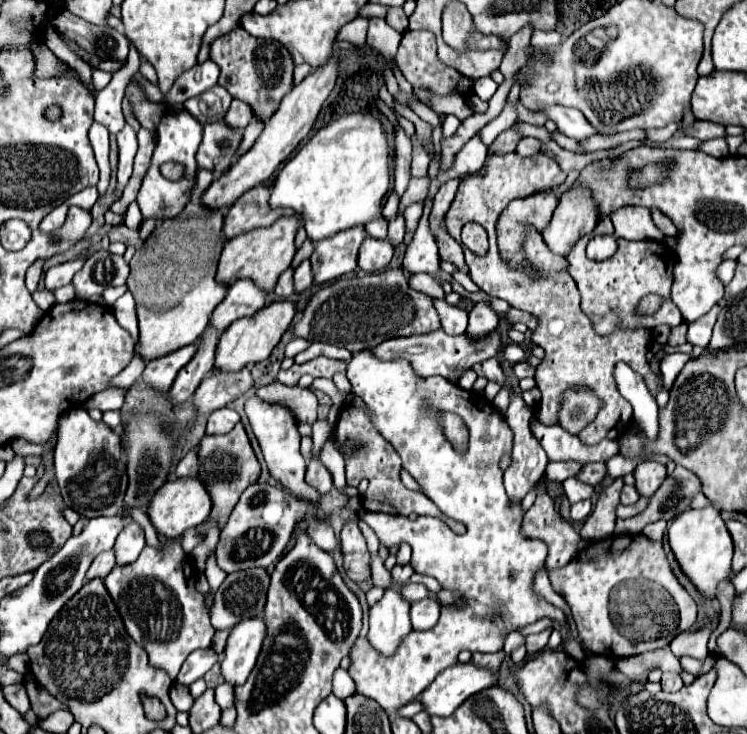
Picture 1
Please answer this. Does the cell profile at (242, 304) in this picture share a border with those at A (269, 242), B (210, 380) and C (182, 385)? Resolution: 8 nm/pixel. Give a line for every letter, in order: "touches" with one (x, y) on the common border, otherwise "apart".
A: touches (253, 280)
B: apart
C: touches (215, 328)

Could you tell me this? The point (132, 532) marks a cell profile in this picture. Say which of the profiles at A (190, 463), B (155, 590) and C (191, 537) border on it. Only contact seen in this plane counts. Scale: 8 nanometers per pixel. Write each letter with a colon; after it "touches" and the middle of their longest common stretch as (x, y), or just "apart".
A: apart
B: touches (134, 560)
C: apart

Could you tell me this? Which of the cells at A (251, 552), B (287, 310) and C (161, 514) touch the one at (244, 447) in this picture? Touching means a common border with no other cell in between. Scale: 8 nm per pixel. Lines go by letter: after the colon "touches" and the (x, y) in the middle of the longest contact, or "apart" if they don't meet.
A: touches (236, 503)
B: apart
C: touches (209, 494)

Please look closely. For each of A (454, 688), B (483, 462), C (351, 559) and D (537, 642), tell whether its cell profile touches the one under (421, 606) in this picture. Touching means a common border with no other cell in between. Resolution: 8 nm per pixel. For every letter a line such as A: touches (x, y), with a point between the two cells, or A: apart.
A: apart
B: touches (433, 625)
C: apart
D: apart

